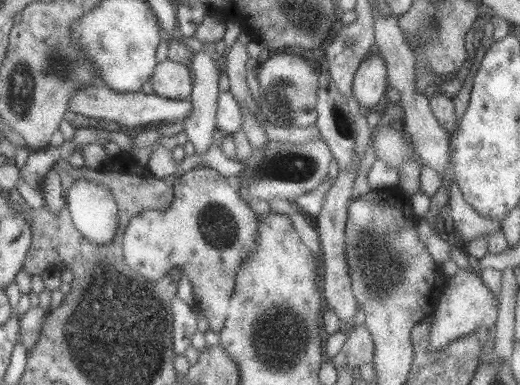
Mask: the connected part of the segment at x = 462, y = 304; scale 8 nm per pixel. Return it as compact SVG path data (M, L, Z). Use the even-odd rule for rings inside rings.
M459 269L455 275L448 277L447 285L440 295L434 312L434 320L429 334L429 351L449 345L457 338L472 333L485 333L492 329L497 321L499 300L484 284L479 271Z

